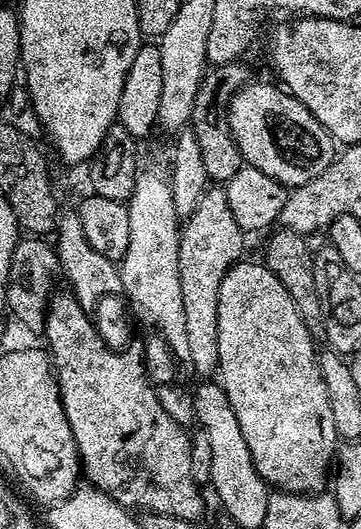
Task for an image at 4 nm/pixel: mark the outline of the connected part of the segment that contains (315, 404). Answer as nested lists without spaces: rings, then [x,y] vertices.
[[[245,262],[234,263],[223,277],[223,285],[219,285],[217,371],[220,385],[227,393],[227,401],[231,401],[231,409],[235,409],[235,417],[239,417],[239,429],[243,429],[247,449],[251,449],[251,461],[255,461],[255,469],[270,488],[298,493],[324,492],[339,436],[331,414],[331,401],[327,401],[327,385],[323,385],[317,364],[319,351],[313,348],[315,337],[307,325],[303,325],[303,317],[299,317],[299,309],[295,309],[295,301],[291,301],[279,277],[268,271],[264,262]]]

